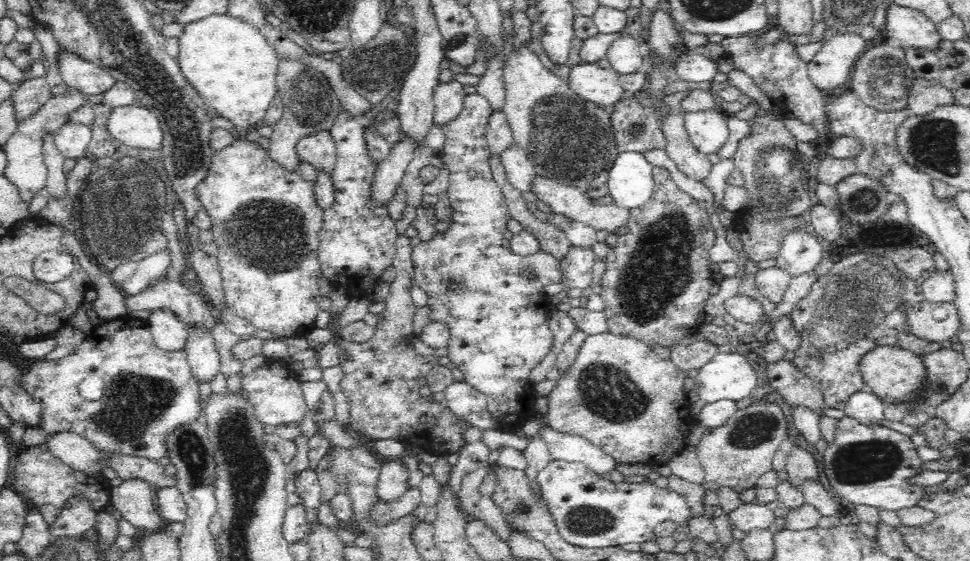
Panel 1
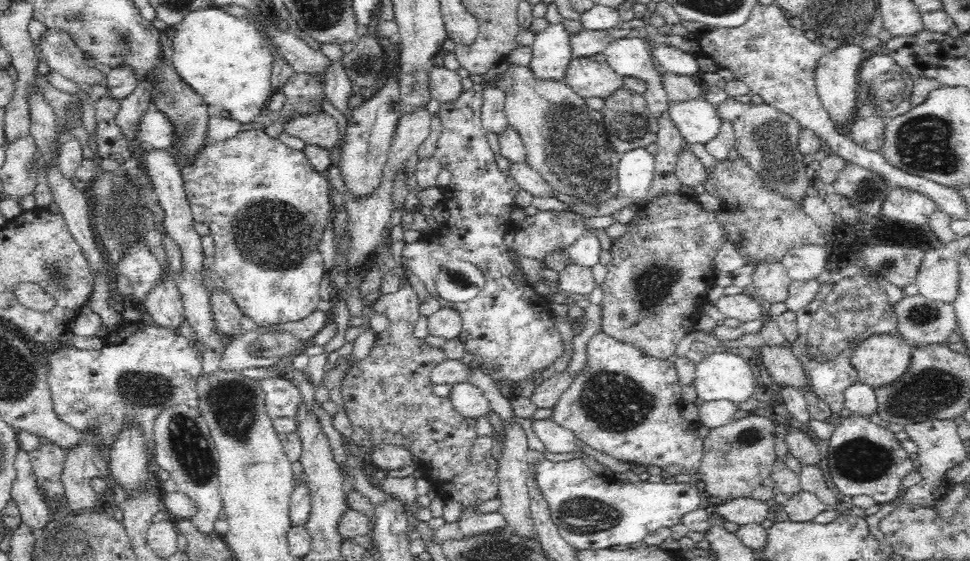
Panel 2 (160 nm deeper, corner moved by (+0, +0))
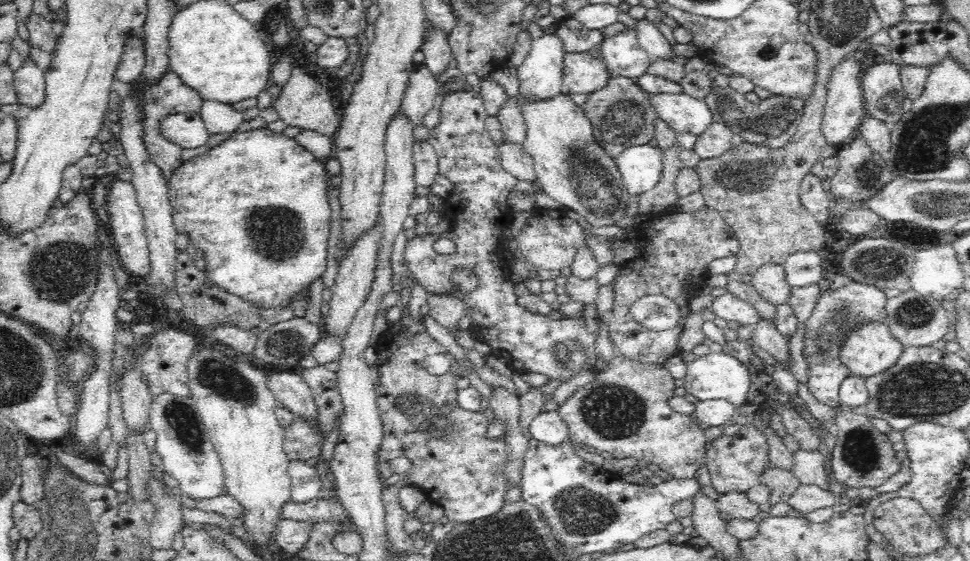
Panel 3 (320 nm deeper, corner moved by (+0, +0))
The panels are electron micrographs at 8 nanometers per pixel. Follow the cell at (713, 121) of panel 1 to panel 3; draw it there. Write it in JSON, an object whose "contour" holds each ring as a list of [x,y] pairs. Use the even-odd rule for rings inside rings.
{"contour":[[[658,94],[648,95],[651,100],[652,109],[655,114],[668,123],[668,126],[677,134],[693,134],[700,136],[713,122],[713,116],[704,100],[698,101],[694,96],[688,94]]]}

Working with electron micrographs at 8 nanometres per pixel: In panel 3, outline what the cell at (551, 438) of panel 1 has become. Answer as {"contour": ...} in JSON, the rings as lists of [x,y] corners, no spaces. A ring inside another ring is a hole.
{"contour":[[[558,411],[537,414],[529,424],[529,433],[532,439],[548,446],[560,446],[564,440],[569,440],[568,425],[562,420]]]}

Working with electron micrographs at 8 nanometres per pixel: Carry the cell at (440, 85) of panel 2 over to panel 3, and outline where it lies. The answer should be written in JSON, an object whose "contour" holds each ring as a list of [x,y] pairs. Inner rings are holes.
{"contour":[[[436,28],[422,46],[425,55],[424,67],[430,71],[434,79],[442,78],[442,74],[454,65],[452,50],[448,45],[448,36]]]}

